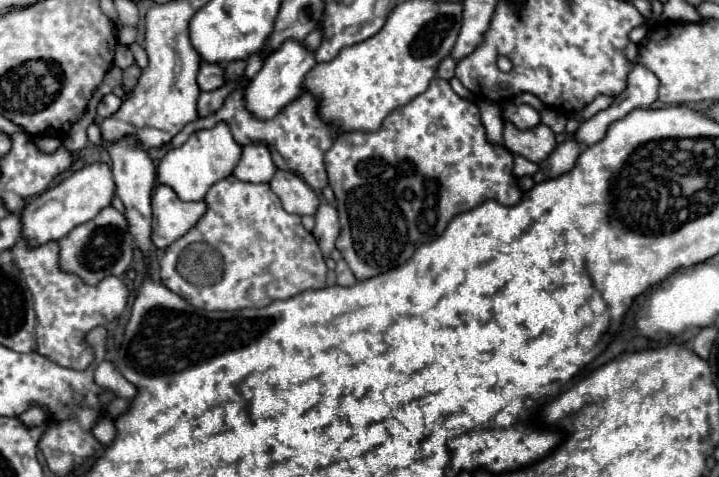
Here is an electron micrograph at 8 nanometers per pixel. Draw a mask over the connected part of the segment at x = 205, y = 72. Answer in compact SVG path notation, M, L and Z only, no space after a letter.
M201 62L201 70L197 76L197 84L203 92L211 92L217 90L225 84L223 78L223 68L219 64L209 64L209 62Z

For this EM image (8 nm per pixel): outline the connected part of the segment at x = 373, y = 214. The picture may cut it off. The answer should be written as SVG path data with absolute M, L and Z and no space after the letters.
M433 78L429 88L407 106L395 108L377 132L343 132L325 154L325 166L329 184L337 196L337 212L343 226L337 238L337 250L343 254L345 262L349 260L351 272L359 280L373 278L403 264L407 260L407 242L417 246L417 242L439 238L453 216L485 200L513 206L523 194L513 176L513 154L503 146L491 146L487 142L479 108L459 98L451 84L441 78Z

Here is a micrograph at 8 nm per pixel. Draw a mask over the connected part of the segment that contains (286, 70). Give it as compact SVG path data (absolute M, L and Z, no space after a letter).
M287 40L279 50L269 54L265 58L265 64L261 72L251 80L249 88L245 90L245 102L247 110L255 114L257 118L273 118L281 108L285 108L289 102L293 102L303 92L303 82L307 72L317 64L315 52L307 50L303 42L299 40Z

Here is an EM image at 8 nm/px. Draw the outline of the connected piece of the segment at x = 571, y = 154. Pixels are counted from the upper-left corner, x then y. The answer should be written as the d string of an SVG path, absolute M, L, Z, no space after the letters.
M567 138L549 154L547 160L539 164L539 172L533 176L533 180L539 184L553 176L561 176L561 172L569 172L569 168L573 168L573 164L577 162L579 154L581 154L581 146L573 138Z

